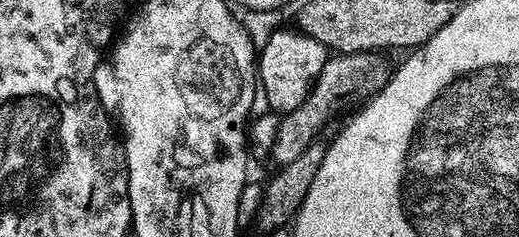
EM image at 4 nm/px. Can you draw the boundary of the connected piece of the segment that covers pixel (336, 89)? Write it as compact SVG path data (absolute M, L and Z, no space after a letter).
M344 53L341 55L327 56L324 67L312 87L312 91L306 96L304 102L296 107L294 112L288 112L281 116L277 136L269 150L269 156L281 167L292 163L297 156L302 155L308 146L315 142L314 133L318 132L330 119L334 109L345 97L350 97L359 89L364 93L383 89L386 85L388 68L386 69L385 56L373 53Z

